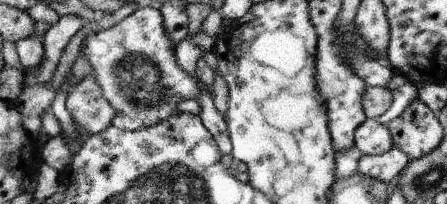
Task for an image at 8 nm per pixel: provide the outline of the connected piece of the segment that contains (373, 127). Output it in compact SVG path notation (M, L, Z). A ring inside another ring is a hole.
M367 118L354 135L354 145L362 155L387 154L394 147L393 137L385 125Z

